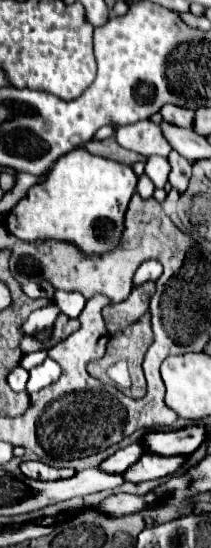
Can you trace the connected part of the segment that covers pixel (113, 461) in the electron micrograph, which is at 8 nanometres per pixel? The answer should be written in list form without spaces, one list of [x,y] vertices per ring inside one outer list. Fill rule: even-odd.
[[[140,442],[130,444],[118,452],[114,452],[112,456],[108,456],[104,462],[100,462],[100,470],[108,472],[108,474],[120,474],[124,472],[132,462],[136,462],[140,456],[144,454]]]

